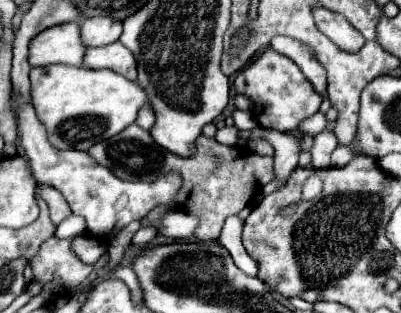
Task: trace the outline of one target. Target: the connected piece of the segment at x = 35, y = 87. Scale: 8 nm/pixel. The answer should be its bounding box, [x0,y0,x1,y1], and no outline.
[30,65,148,151]

